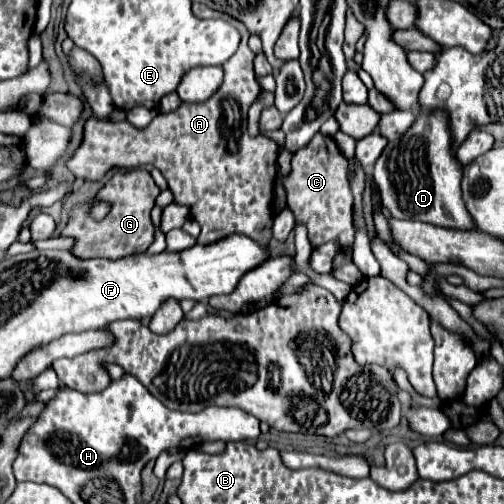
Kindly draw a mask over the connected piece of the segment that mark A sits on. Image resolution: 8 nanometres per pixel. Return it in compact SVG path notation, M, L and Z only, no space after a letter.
M193 4L193 14L199 18L223 18L241 32L239 50L223 64L225 80L221 88L207 102L183 102L175 112L157 114L147 128L89 118L83 144L67 166L77 178L101 180L113 166L137 168L153 164L163 172L175 202L187 206L191 218L199 222L201 234L197 244L205 246L231 234L245 234L267 248L275 218L271 200L279 144L267 136L253 138L247 132L247 110L261 90L253 72L255 54L247 46L249 32L239 20L203 4Z

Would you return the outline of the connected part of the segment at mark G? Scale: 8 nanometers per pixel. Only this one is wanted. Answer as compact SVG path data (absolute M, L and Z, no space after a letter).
M127 170L117 172L97 194L99 200L111 204L111 212L103 220L93 220L87 216L87 204L75 208L67 228L61 230L63 236L73 236L77 240L73 254L79 258L123 258L129 254L139 254L149 248L153 242L153 224L151 208L159 196L159 188L147 170Z

